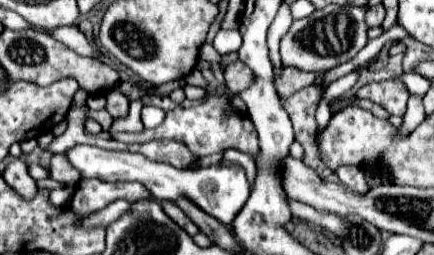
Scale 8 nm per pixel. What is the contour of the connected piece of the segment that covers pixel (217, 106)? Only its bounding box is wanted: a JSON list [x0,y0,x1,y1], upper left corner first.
[113,94,259,158]

